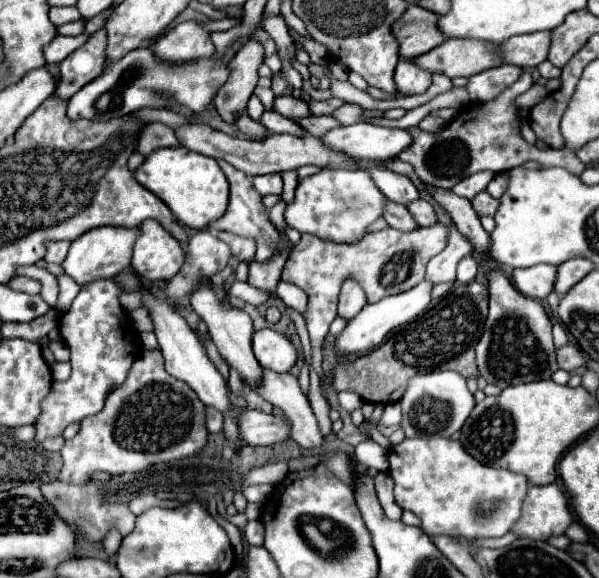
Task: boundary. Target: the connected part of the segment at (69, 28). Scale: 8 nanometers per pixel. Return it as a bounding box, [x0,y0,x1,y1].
[57,19,85,35]

